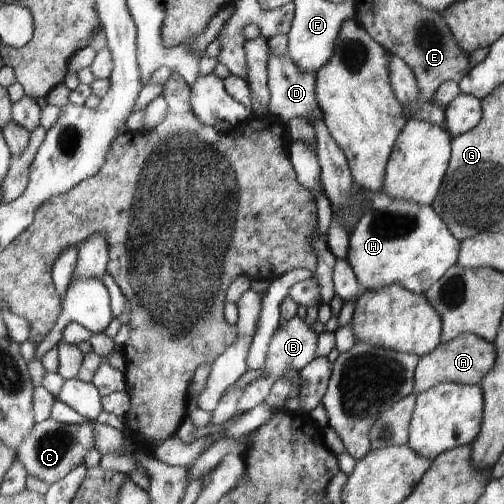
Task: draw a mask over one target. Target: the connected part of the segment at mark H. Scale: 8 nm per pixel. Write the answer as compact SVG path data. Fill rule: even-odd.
M383 192L371 195L367 211L355 224L349 241L346 261L355 278L367 290L381 290L384 286L399 285L410 292L426 293L446 272L457 264L461 242L450 232L445 221L431 205L418 205L413 201L394 199Z

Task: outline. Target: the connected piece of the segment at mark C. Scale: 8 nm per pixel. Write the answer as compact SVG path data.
M49 419L38 423L16 452L17 460L24 464L29 476L36 477L52 486L67 478L85 463L95 447L97 447L97 428L90 420L86 425L75 426Z

